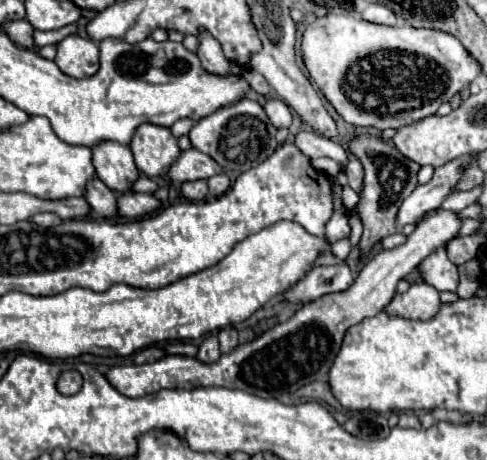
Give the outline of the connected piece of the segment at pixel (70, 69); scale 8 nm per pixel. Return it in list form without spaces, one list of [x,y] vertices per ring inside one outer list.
[[[67,36],[57,44],[55,64],[71,78],[93,76],[99,68],[99,48],[89,38]]]

